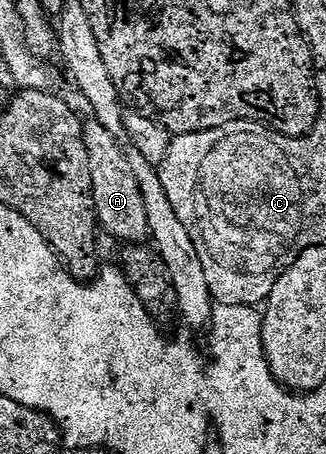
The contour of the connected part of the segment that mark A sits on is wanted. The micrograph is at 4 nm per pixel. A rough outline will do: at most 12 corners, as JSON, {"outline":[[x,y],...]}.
{"outline":[[83,125],[99,229],[143,243],[150,231],[121,143]]}

